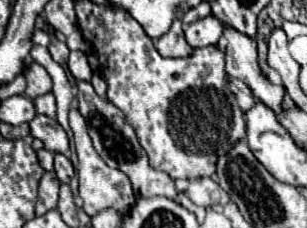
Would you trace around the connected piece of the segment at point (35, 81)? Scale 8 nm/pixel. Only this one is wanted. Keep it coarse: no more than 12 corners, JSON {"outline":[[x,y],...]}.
{"outline":[[37,62],[23,70],[25,94],[33,100],[51,92],[52,80]]}

